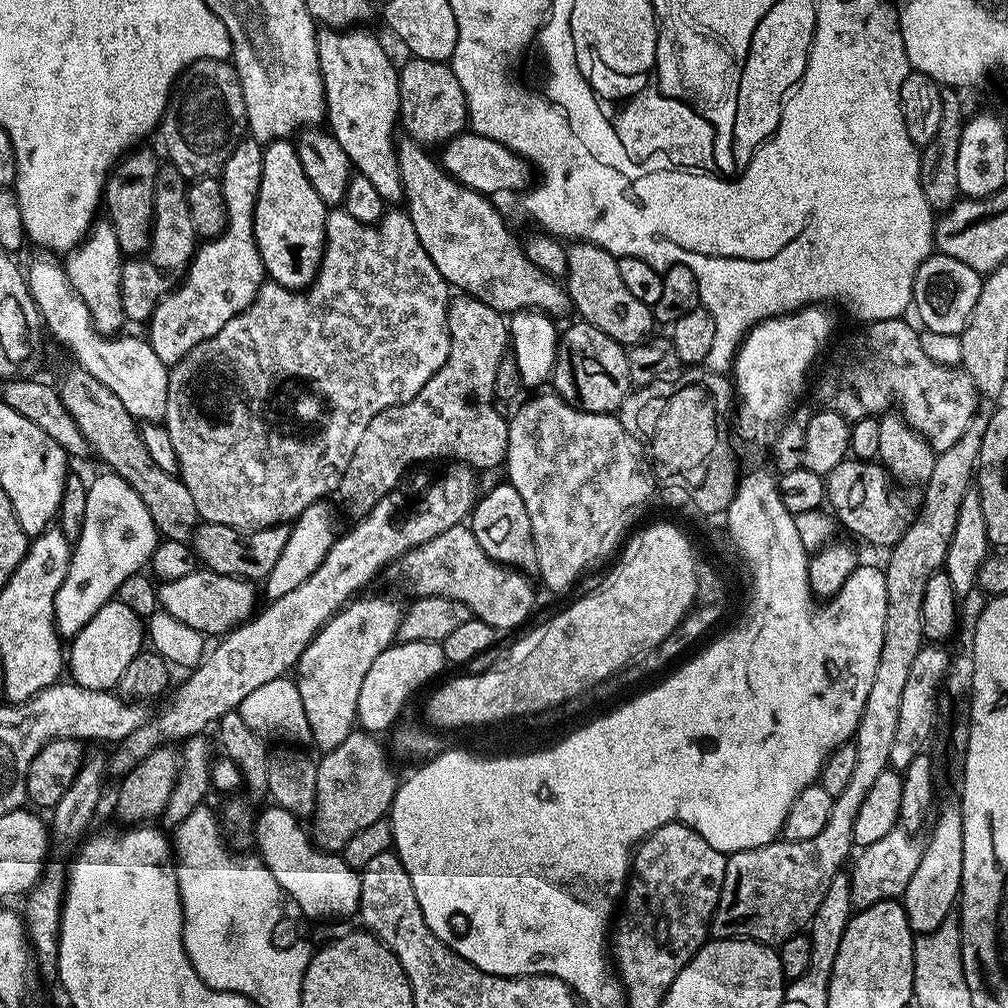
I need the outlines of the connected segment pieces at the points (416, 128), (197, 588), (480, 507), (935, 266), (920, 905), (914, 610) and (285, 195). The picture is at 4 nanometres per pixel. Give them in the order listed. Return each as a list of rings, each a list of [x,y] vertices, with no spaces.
[[[409,59],[409,64],[399,69],[400,106],[398,120],[407,135],[421,146],[443,146],[461,135],[469,123],[468,103],[460,85],[460,77],[439,60]]]
[[[197,570],[186,574],[186,578],[178,578],[178,582],[163,585],[162,608],[195,632],[208,638],[219,637],[245,623],[253,615],[257,604],[256,592],[252,588],[255,587],[249,581],[239,580],[236,576]]]
[[[501,482],[497,488],[477,499],[470,513],[470,527],[478,540],[478,545],[490,559],[506,568],[517,569],[525,574],[537,571],[536,547],[530,526],[530,514],[526,514],[526,502],[522,502],[518,490],[507,482]]]
[[[933,254],[920,264],[916,281],[912,287],[914,312],[920,315],[923,326],[929,332],[959,336],[972,317],[974,306],[978,302],[981,273],[975,272],[966,262],[953,256]]]
[[[957,801],[946,803],[940,814],[933,819],[930,838],[923,845],[923,856],[919,860],[914,877],[904,891],[902,903],[908,924],[913,933],[928,935],[944,924],[959,899],[962,878],[962,849],[965,834],[962,832],[962,816]]]
[[[987,419],[973,420],[950,450],[937,455],[934,474],[930,474],[923,489],[924,505],[920,513],[915,513],[907,531],[887,553],[888,565],[882,568],[886,578],[886,626],[882,634],[882,654],[878,654],[878,670],[874,670],[874,683],[870,686],[870,694],[866,694],[866,706],[862,710],[860,725],[856,727],[854,743],[858,762],[854,762],[854,774],[846,790],[832,801],[830,822],[822,826],[822,834],[809,840],[781,839],[728,856],[722,894],[710,925],[715,939],[751,940],[769,946],[783,944],[811,925],[812,915],[818,906],[822,906],[826,890],[830,890],[830,882],[841,875],[843,868],[840,867],[849,863],[854,852],[854,818],[858,818],[858,809],[878,774],[890,767],[891,760],[888,759],[892,756],[902,721],[902,694],[905,693],[906,678],[914,658],[918,658],[926,644],[922,630],[922,598],[926,594],[926,582],[930,582],[933,574],[944,567],[948,543],[958,522],[958,510],[978,468],[980,440],[987,426]]]
[[[291,139],[273,140],[264,148],[264,169],[260,179],[260,197],[256,199],[256,244],[264,259],[267,279],[283,288],[303,290],[316,279],[325,248],[325,232],[329,209],[324,200],[318,198],[310,178],[302,170],[302,162]]]

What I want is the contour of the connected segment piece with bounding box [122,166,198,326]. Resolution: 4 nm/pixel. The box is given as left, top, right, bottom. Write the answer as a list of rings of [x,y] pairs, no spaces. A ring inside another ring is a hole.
[[[175,166],[161,167],[156,173],[156,214],[152,226],[150,257],[128,258],[122,266],[124,287],[124,319],[141,326],[147,325],[157,315],[159,306],[172,289],[184,279],[188,266],[196,255],[198,237],[188,206],[185,173]]]

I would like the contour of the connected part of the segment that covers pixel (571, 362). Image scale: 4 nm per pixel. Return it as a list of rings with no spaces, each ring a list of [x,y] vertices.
[[[575,322],[568,329],[563,329],[558,340],[556,369],[550,377],[551,387],[560,399],[573,404],[584,412],[615,413],[623,404],[630,391],[632,375],[628,369],[628,354],[625,345],[614,338],[602,334],[594,326]]]

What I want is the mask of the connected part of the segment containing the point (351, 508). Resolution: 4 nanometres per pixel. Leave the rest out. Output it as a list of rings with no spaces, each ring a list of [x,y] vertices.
[[[460,294],[448,305],[448,333],[450,334],[450,342],[452,349],[446,358],[446,362],[438,369],[430,378],[430,382],[426,382],[426,386],[422,386],[422,390],[408,404],[396,404],[393,408],[387,408],[382,414],[375,416],[370,422],[370,426],[366,426],[366,434],[362,434],[362,442],[358,442],[358,450],[354,450],[354,458],[350,458],[350,466],[346,466],[346,470],[340,473],[340,487],[338,489],[338,497],[344,503],[343,511],[349,512],[352,518],[368,518],[375,513],[375,506],[379,504],[379,500],[388,492],[393,491],[397,487],[396,484],[404,476],[404,471],[411,464],[416,464],[419,460],[448,460],[447,462],[459,462],[468,465],[473,470],[481,470],[480,468],[496,468],[505,463],[508,454],[508,420],[500,417],[500,412],[495,408],[495,378],[498,375],[499,364],[506,357],[506,353],[510,348],[510,328],[506,323],[505,317],[496,309],[491,308],[489,304],[483,304],[476,297],[467,294]]]

